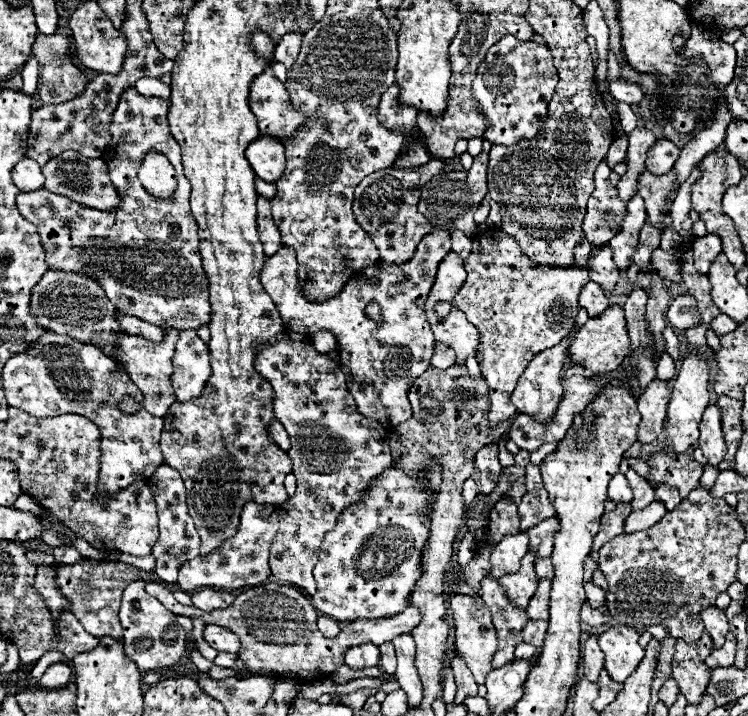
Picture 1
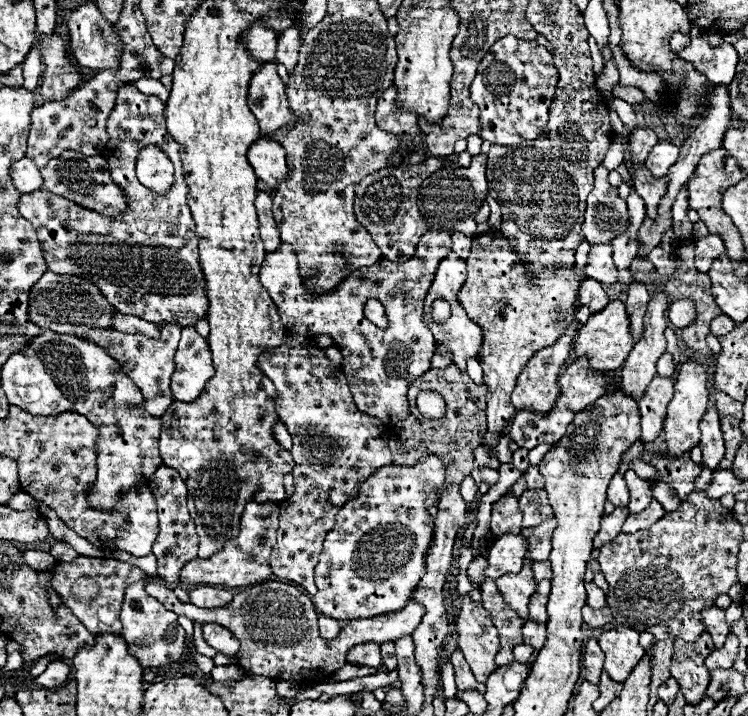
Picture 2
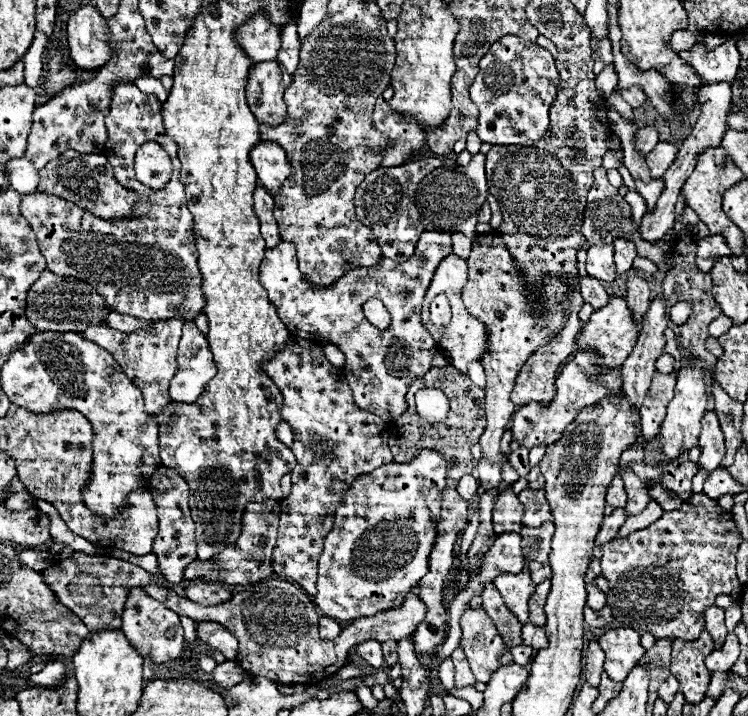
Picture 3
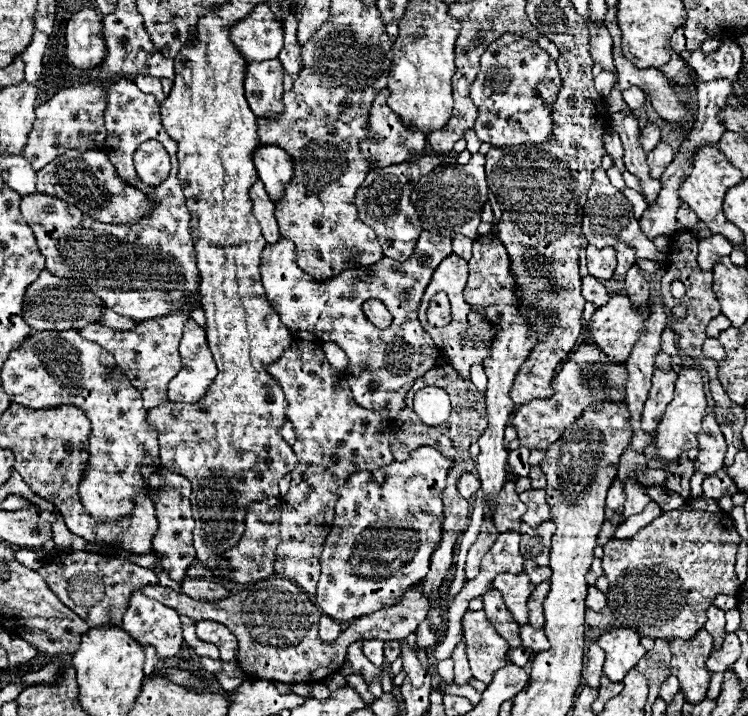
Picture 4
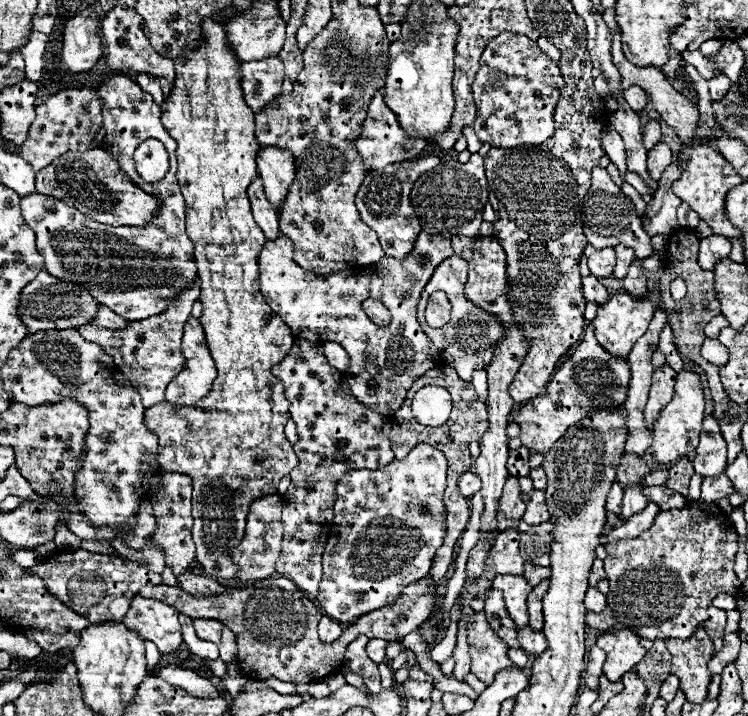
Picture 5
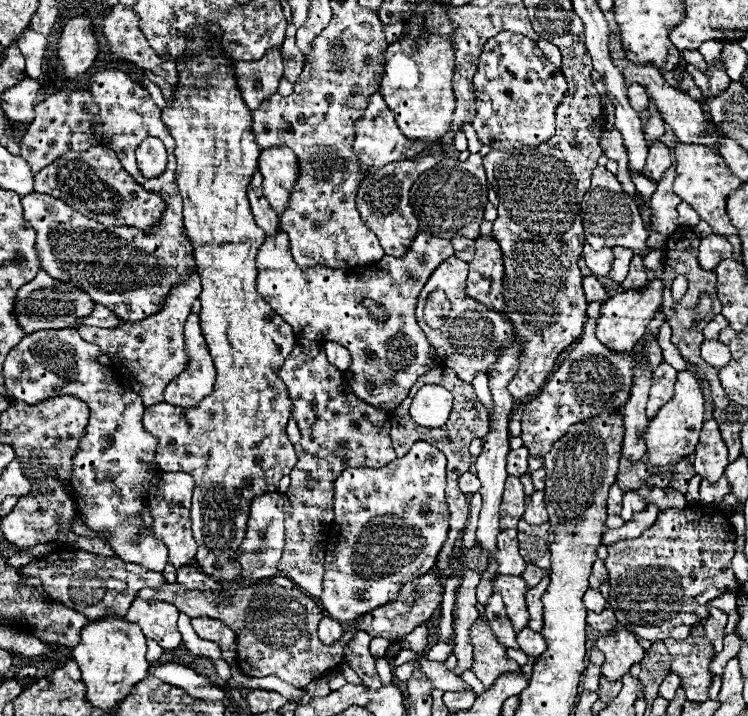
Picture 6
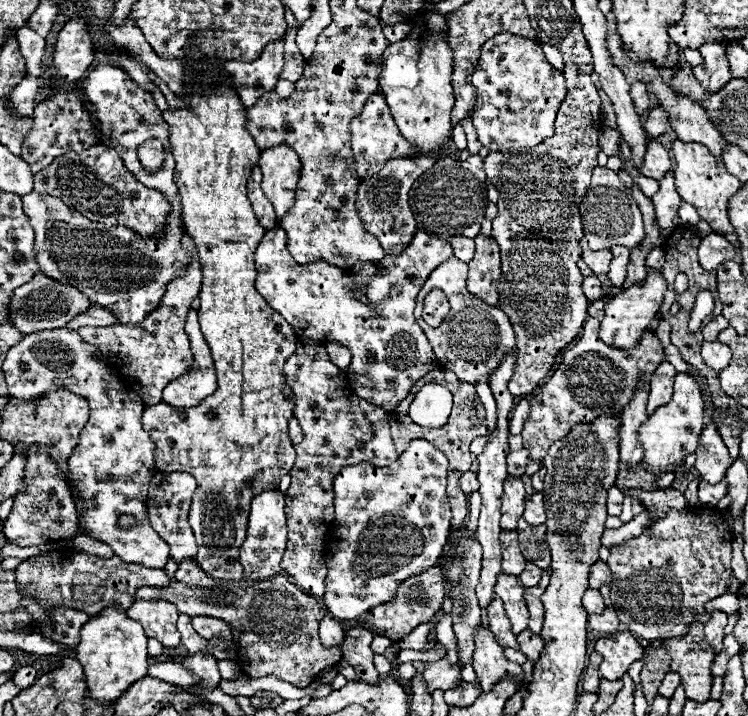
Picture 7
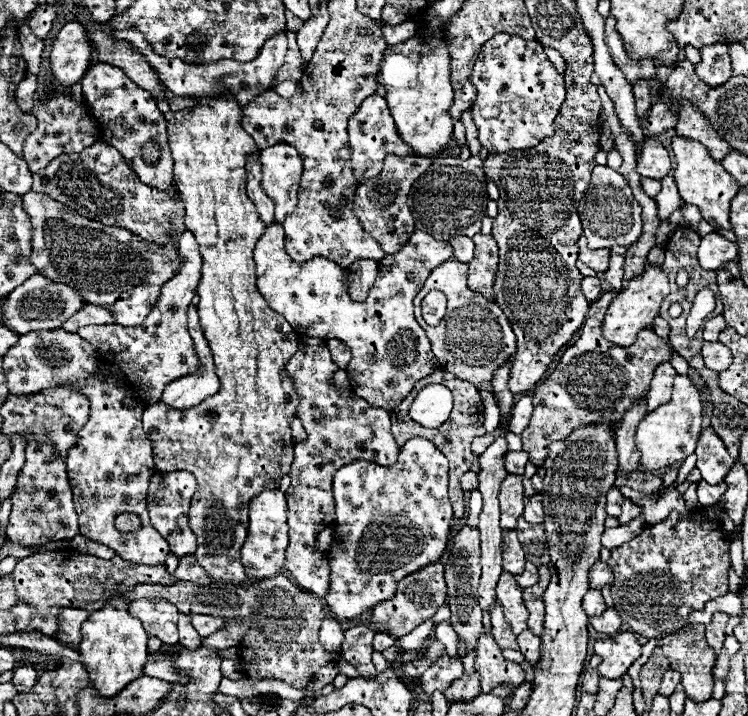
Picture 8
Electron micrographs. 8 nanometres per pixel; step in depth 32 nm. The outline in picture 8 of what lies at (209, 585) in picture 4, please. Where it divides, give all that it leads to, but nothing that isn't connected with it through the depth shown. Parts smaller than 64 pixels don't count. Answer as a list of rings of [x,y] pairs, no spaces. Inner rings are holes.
[[[184,556],[180,560],[180,566],[174,572],[176,580],[192,582],[192,584],[212,584],[212,578],[204,572],[202,566],[198,566],[196,556]]]

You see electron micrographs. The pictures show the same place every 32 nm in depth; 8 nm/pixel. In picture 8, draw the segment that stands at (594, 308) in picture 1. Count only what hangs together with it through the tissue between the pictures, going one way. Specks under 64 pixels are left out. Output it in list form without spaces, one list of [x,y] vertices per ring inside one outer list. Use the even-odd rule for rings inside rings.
[[[586,276],[586,278],[582,280],[582,292],[584,292],[584,296],[586,296],[590,302],[598,300],[598,298],[602,296],[600,280],[598,280],[596,276]]]

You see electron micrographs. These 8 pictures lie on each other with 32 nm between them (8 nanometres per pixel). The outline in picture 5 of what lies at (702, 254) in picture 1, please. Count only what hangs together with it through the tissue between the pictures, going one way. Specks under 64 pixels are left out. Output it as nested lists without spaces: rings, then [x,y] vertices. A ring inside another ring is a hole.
[[[712,234],[704,240],[700,240],[700,254],[698,254],[698,264],[702,270],[714,270],[714,266],[722,260],[728,258],[732,250],[732,244],[728,238]]]

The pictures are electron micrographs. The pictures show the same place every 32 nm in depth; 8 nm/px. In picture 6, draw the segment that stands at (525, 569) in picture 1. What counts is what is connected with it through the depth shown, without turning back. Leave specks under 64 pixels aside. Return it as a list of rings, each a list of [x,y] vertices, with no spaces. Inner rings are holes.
[[[496,576],[494,580],[494,592],[500,592],[506,604],[506,612],[514,624],[514,630],[520,632],[520,628],[528,626],[528,610],[526,610],[526,592],[528,584],[522,580],[522,576]]]

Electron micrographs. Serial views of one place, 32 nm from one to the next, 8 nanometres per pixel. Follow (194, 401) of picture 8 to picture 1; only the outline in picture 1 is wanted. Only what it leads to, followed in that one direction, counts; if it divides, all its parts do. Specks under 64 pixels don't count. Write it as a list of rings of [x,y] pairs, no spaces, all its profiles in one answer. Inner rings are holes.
[[[194,330],[180,332],[172,364],[174,364],[172,386],[176,392],[176,400],[188,402],[200,396],[206,380],[212,374],[212,368],[208,346],[198,338]]]

